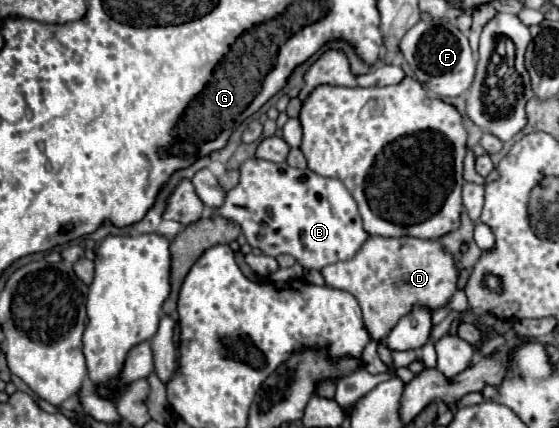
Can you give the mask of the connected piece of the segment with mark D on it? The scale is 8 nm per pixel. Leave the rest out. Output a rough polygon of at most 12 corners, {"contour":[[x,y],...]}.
{"contour":[[369,236],[329,264],[327,286],[351,292],[373,340],[423,304],[457,292],[441,242]]}

